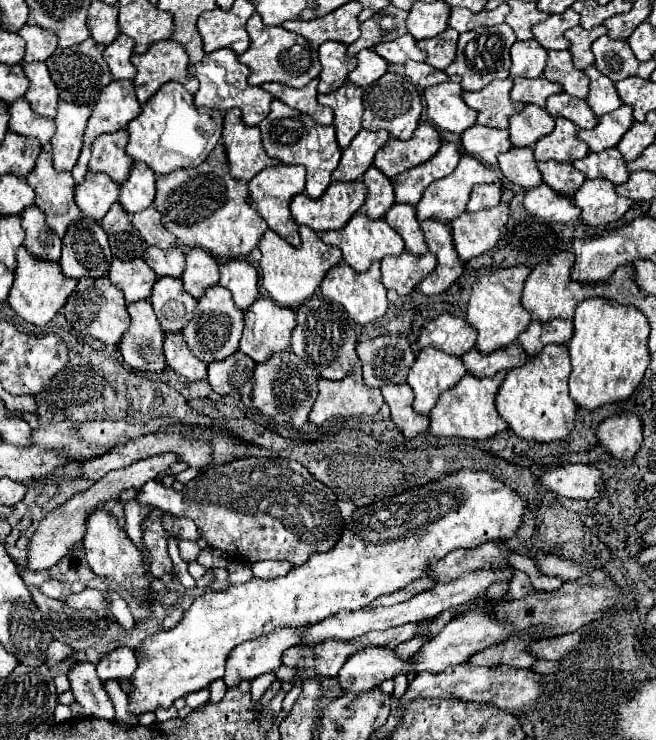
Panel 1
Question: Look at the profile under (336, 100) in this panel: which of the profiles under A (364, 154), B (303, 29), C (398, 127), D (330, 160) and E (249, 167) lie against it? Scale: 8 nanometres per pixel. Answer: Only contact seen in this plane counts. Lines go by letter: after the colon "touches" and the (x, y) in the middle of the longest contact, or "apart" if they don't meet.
A: touches (352, 138)
B: apart
C: touches (362, 107)
D: touches (336, 138)
E: apart

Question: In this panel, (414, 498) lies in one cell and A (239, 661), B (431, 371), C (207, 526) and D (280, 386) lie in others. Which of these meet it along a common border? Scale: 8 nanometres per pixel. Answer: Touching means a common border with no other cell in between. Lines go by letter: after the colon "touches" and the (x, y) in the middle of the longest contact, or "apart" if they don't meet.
A: touches (256, 638)
B: apart
C: touches (323, 551)
D: apart

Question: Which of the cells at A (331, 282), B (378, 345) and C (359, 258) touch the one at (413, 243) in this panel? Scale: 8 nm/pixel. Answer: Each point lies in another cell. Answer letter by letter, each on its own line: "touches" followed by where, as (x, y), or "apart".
A: apart
B: apart
C: touches (396, 231)

